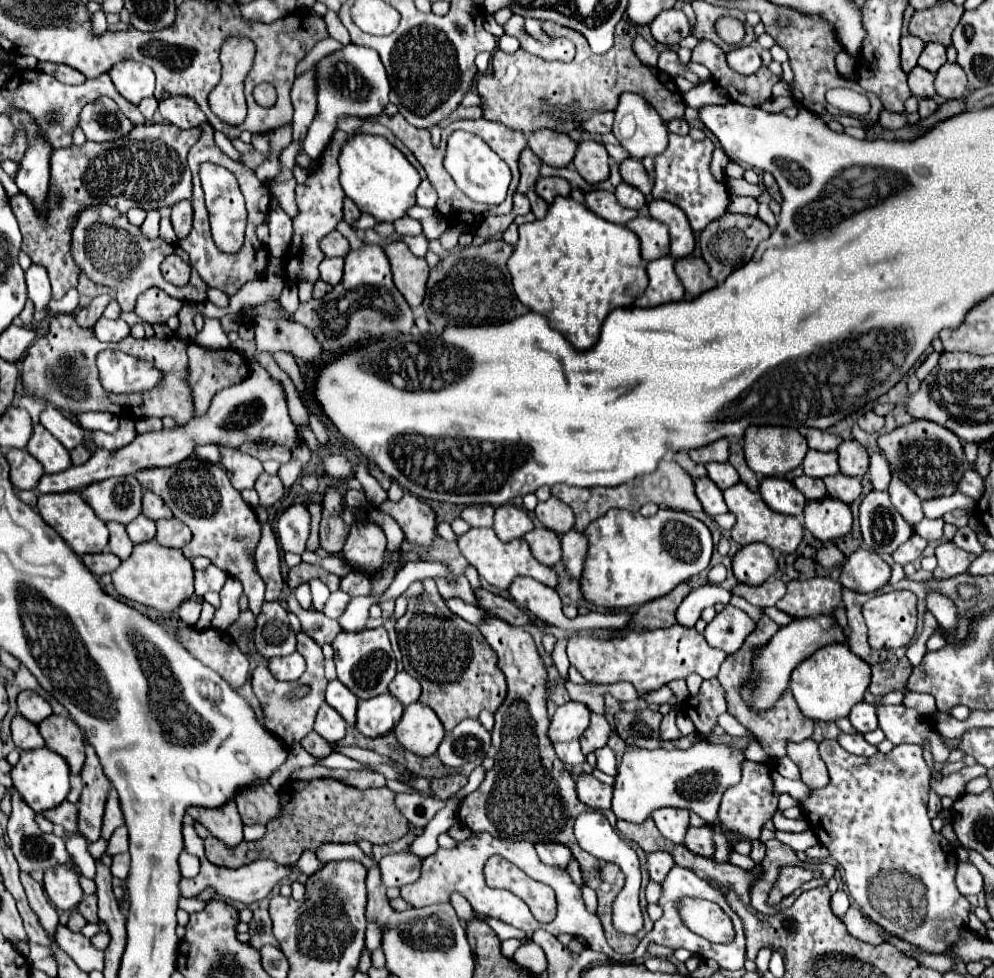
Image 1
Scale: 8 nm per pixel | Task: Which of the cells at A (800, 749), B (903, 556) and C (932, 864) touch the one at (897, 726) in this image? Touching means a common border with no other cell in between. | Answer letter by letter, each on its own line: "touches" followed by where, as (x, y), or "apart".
A: apart
B: apart
C: touches (908, 743)

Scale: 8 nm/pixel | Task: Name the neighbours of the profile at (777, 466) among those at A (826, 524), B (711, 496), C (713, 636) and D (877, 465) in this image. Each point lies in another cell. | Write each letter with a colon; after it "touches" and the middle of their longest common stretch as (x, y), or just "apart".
A: apart
B: apart
C: apart
D: apart

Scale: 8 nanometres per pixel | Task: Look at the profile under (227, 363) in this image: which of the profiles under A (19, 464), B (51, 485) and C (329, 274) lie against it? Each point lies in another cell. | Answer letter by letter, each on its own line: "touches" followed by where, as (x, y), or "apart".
A: apart
B: touches (224, 388)
C: apart

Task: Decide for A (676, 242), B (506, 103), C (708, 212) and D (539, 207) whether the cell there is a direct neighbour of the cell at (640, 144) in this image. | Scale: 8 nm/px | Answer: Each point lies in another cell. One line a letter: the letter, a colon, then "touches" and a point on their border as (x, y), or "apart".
A: apart
B: touches (643, 98)
C: touches (665, 147)
D: apart

